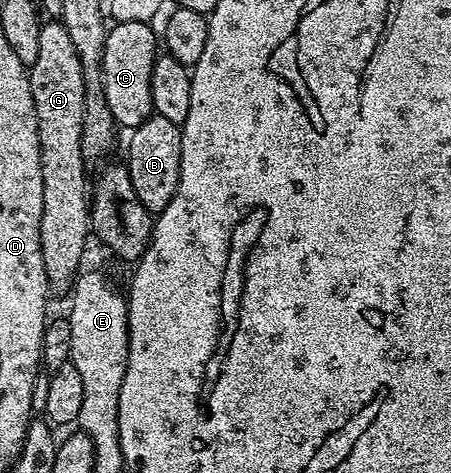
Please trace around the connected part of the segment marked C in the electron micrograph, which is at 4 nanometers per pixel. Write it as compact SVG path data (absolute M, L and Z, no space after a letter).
M118 22L110 25L105 35L101 61L103 96L107 100L107 108L111 108L113 121L121 128L139 127L155 114L151 96L151 76L159 55L159 34L152 28L148 22Z

